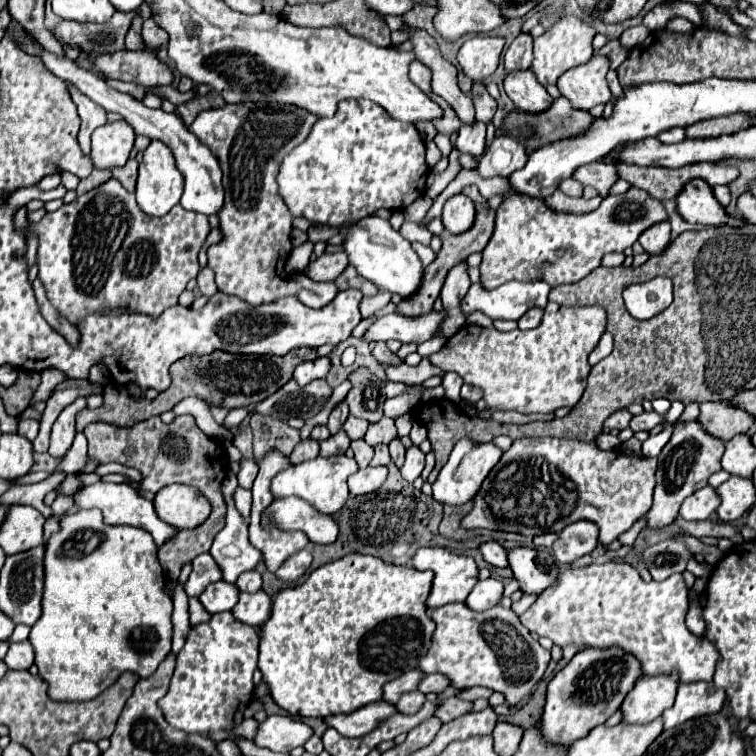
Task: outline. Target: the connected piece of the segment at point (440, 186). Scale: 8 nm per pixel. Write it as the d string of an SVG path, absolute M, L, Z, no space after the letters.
M453 148L449 155L448 168L441 174L433 171L428 173L425 193L430 196L430 198L435 199L461 170L458 155L460 155L460 153Z

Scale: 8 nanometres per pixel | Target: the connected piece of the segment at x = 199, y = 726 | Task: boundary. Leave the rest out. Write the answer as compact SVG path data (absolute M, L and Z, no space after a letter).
M222 612L214 614L208 622L192 626L184 648L178 652L178 662L176 670L170 682L170 690L164 698L158 700L160 710L164 712L164 718L170 726L176 730L184 730L188 734L210 734L216 730L230 730L236 724L244 720L244 710L248 708L254 692L252 684L252 674L256 670L258 662L258 632L242 622L238 622L232 612Z

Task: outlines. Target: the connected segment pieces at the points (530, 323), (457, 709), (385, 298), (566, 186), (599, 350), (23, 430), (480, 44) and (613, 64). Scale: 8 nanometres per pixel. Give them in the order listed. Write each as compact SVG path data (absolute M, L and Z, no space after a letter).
M530 310L530 314L524 314L520 320L518 320L518 328L520 330L532 330L536 328L540 322L542 322L542 310Z
M452 696L452 698L446 698L446 700L438 702L438 708L436 708L434 716L442 722L450 722L450 720L462 716L464 712L468 712L470 708L472 708L470 702L464 702L464 700L458 700L456 696Z
M380 292L374 298L362 298L362 302L360 302L360 314L362 314L362 318L368 318L374 312L382 310L390 302L390 298L392 298L392 294L386 294L386 292Z
M568 178L568 180L564 180L564 182L560 184L560 190L562 190L564 194L568 194L568 196L580 198L580 196L582 196L582 190L584 190L584 186L582 186L582 184L578 184L574 178Z
M605 332L598 342L598 346L590 354L590 362L598 364L602 358L606 358L613 350L613 336Z
M20 420L18 422L18 434L32 442L36 438L36 434L38 434L38 426L40 424L36 420Z
M496 36L470 38L462 44L458 52L458 64L470 80L480 82L498 68L502 48L504 48L504 38Z
M610 40L608 44L599 50L600 55L608 56L610 58L610 68L616 70L628 56L628 48L622 48L618 40Z

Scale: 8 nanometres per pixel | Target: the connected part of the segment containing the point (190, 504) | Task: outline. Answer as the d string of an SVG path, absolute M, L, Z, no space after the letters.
M182 484L162 488L154 498L154 508L164 522L178 530L200 526L212 512L210 502L196 488Z

